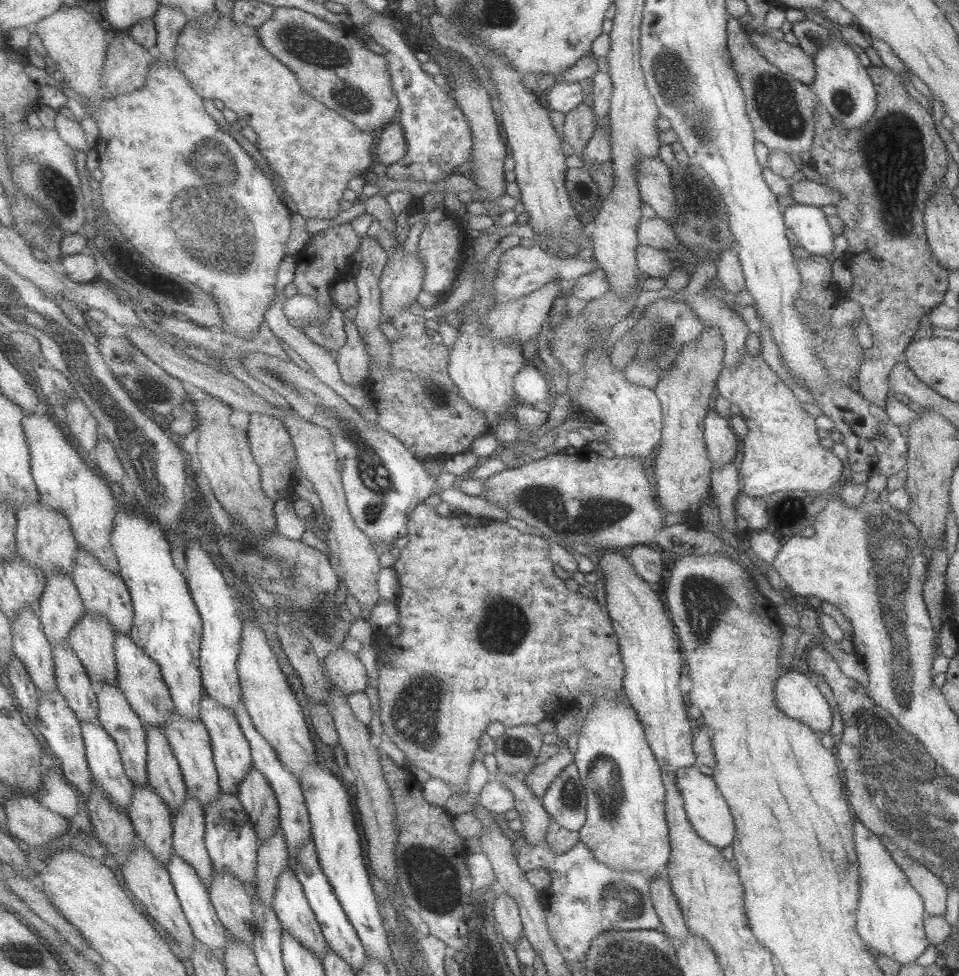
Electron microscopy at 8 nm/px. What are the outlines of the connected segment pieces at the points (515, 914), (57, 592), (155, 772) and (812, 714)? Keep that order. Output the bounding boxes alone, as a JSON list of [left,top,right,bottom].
[[494,889,524,947],[38,572,86,644],[145,724,188,816],[773,670,831,733]]

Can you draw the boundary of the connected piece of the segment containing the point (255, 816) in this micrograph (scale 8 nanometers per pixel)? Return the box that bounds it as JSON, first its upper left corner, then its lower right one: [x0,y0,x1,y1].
[237,765,280,842]

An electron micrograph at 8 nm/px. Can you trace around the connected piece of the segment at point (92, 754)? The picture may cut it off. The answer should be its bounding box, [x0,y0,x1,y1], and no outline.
[82,724,136,812]

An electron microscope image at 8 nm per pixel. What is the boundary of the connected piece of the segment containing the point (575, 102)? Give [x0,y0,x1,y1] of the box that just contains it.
[544,81,585,116]

